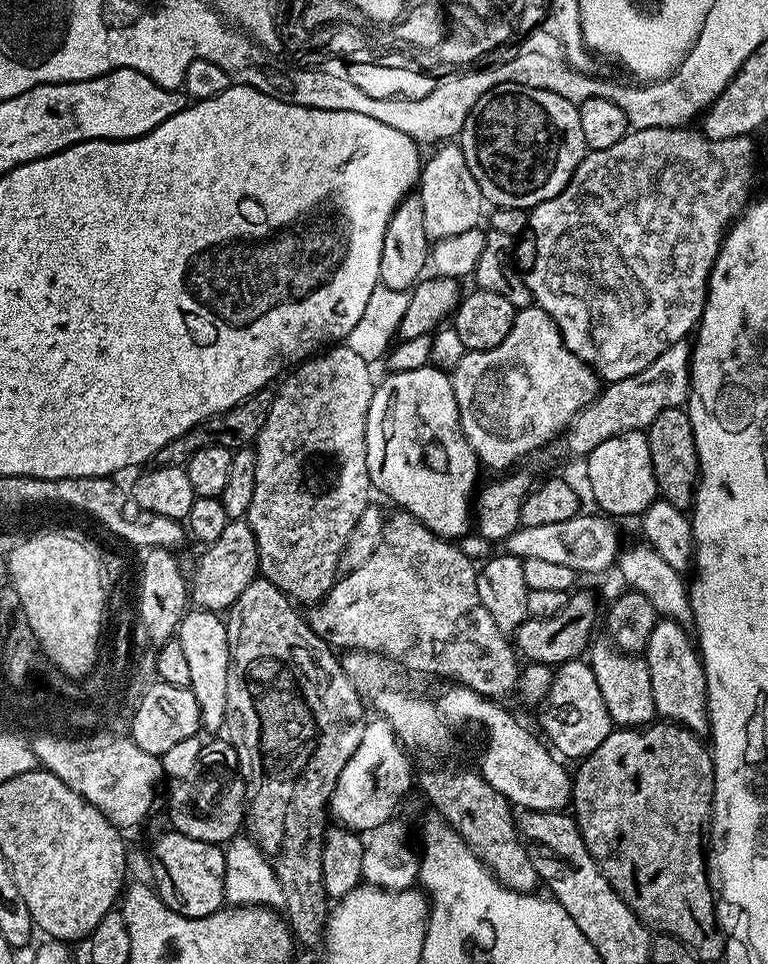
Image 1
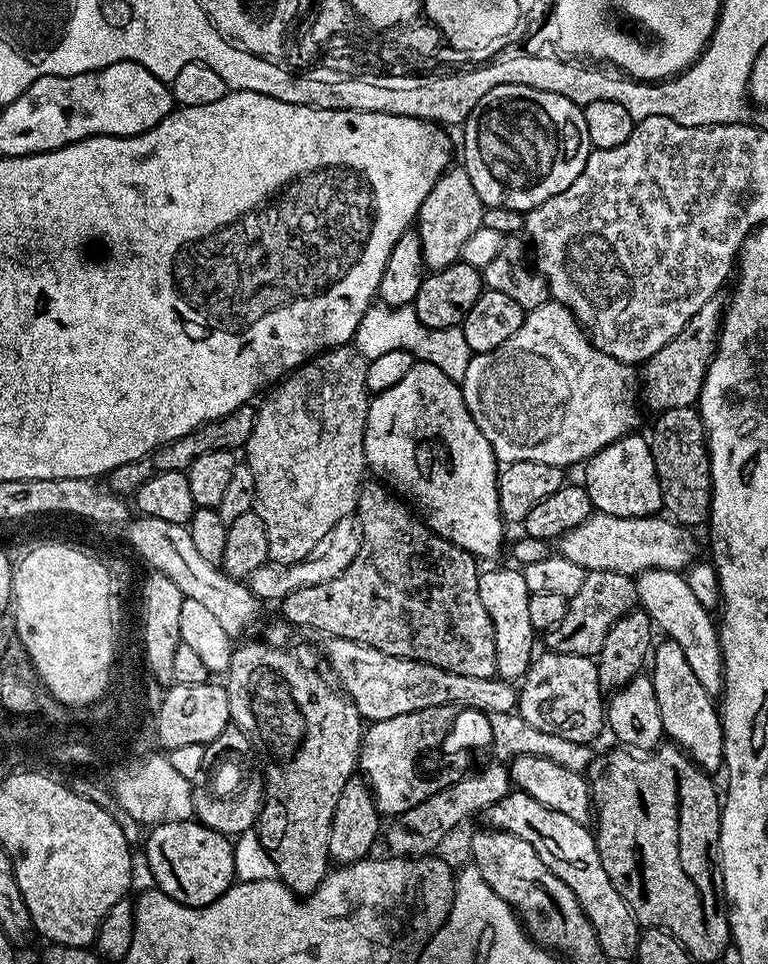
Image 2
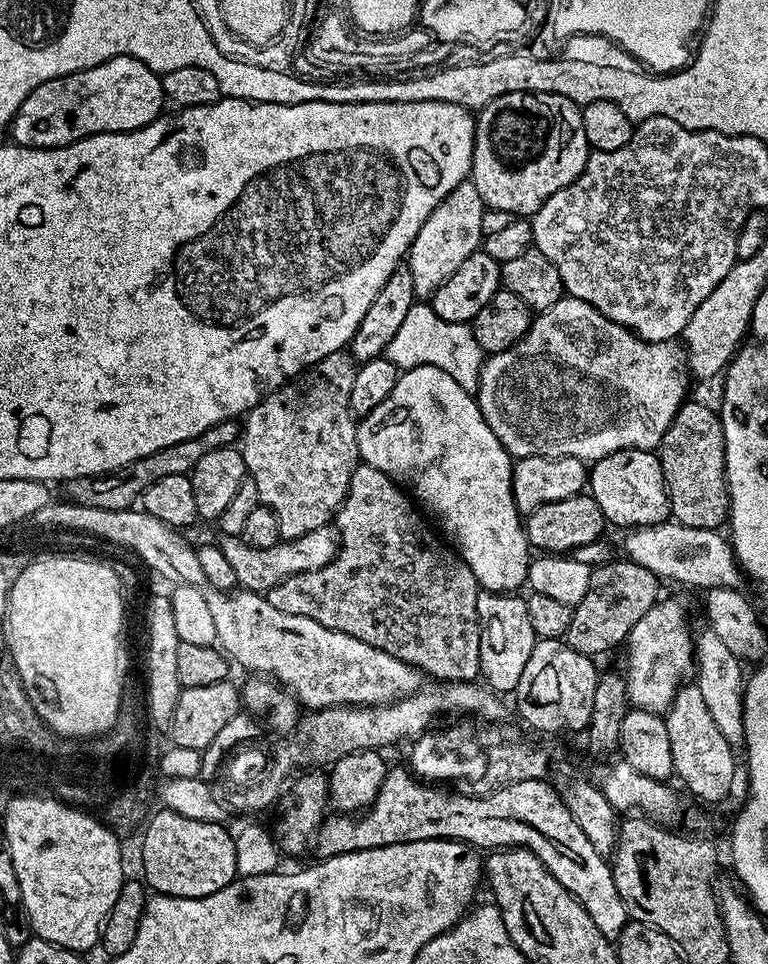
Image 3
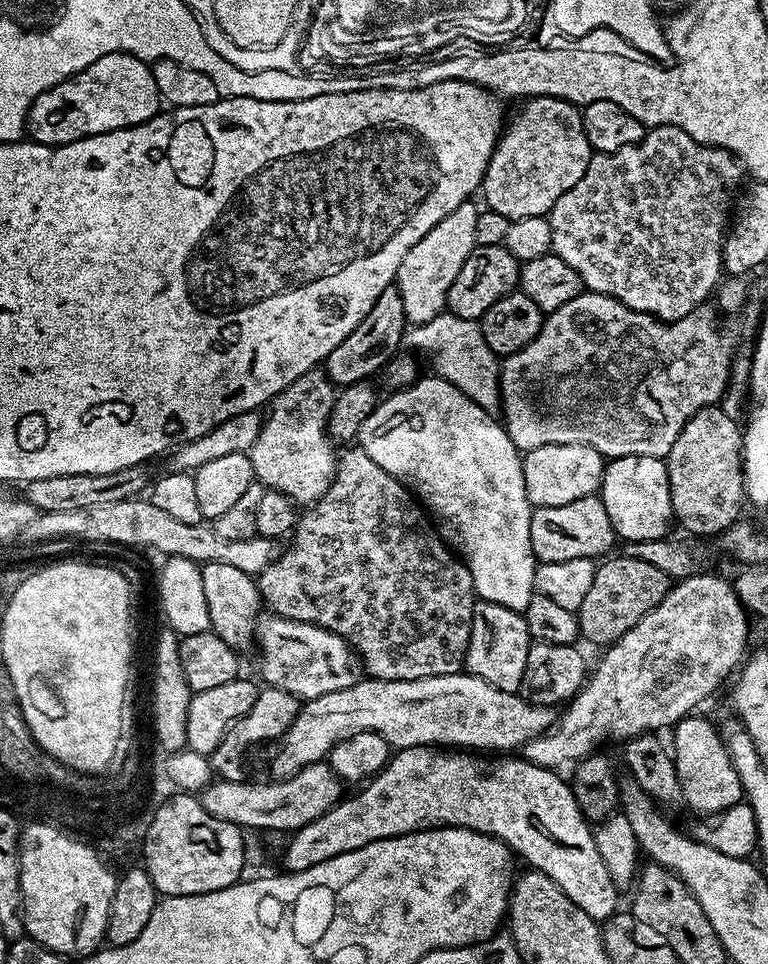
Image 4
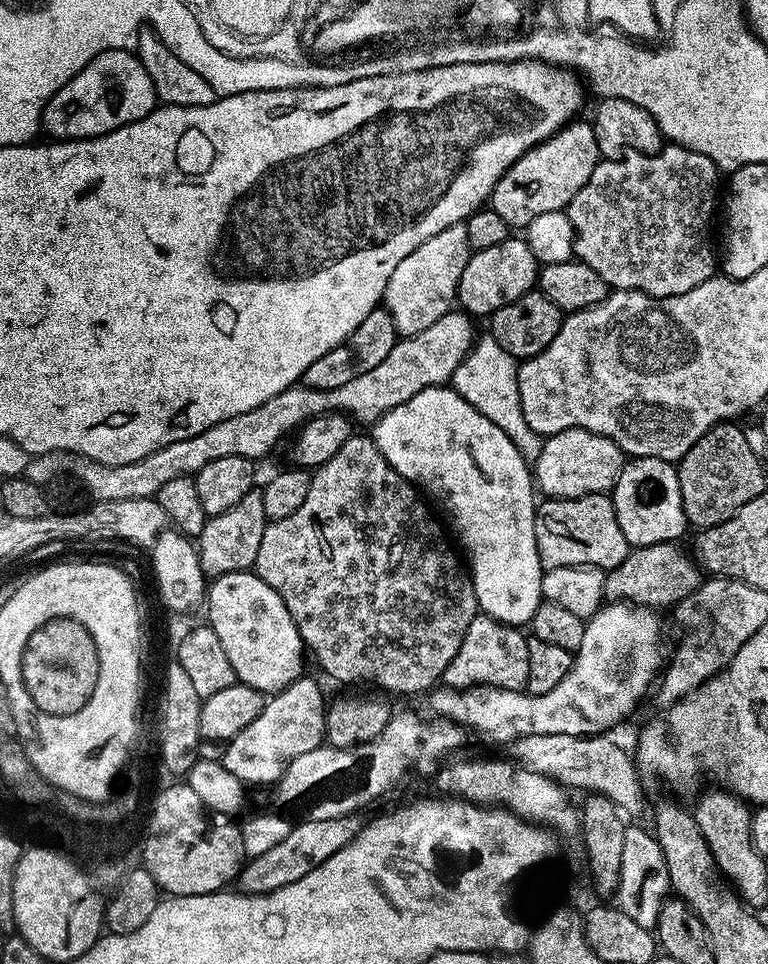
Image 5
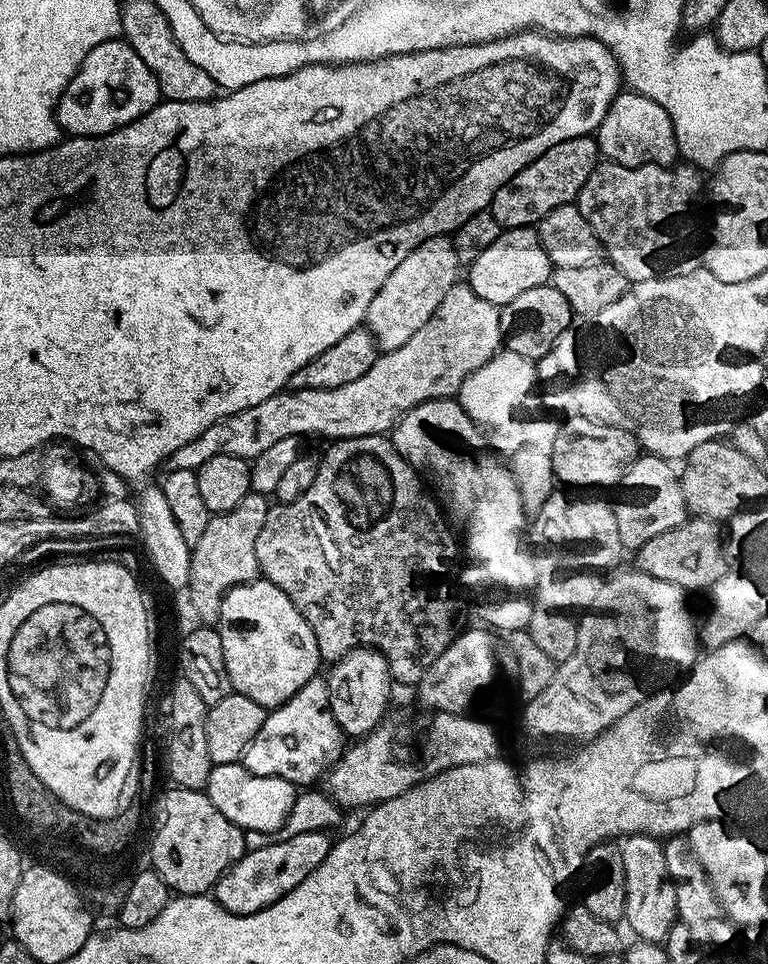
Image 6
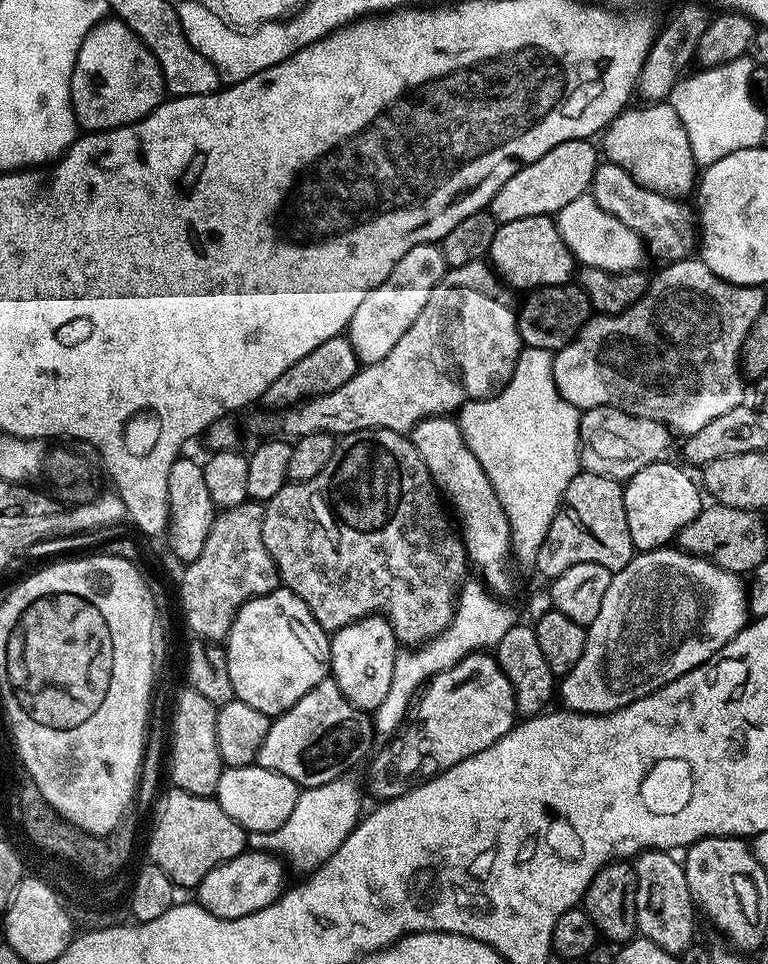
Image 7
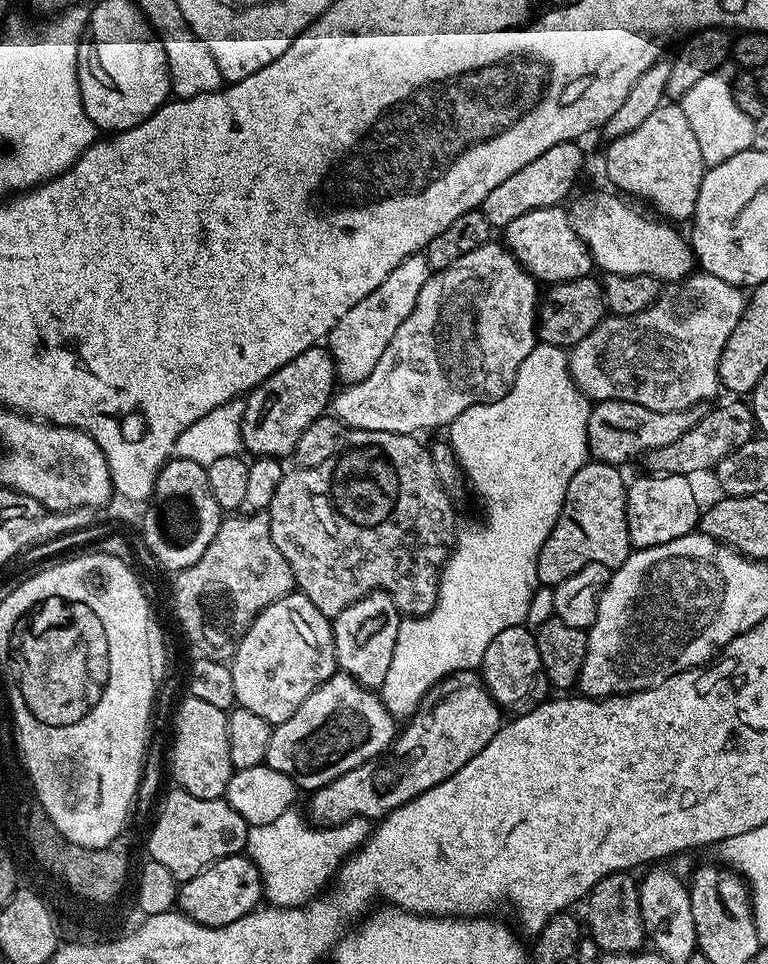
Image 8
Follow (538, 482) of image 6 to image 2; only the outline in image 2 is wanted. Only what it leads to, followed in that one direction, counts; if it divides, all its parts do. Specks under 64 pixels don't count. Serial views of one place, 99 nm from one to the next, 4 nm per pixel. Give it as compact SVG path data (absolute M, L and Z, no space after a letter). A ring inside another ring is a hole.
M412 304L401 308L373 306L366 310L362 322L354 337L354 347L369 361L382 358L382 354L390 354L390 350L400 348L410 353L417 361L438 366L446 378L457 382L463 381L466 366L470 366L473 352L466 346L466 338L459 326L454 328L427 328L418 322L418 314Z

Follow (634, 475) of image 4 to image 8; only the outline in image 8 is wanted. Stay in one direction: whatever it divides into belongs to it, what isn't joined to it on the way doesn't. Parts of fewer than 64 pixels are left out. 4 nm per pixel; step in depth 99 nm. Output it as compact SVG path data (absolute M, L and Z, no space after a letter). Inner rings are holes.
M643 475L627 485L626 526L633 549L662 546L666 542L674 542L674 538L697 531L702 504L696 501L693 481L687 476Z

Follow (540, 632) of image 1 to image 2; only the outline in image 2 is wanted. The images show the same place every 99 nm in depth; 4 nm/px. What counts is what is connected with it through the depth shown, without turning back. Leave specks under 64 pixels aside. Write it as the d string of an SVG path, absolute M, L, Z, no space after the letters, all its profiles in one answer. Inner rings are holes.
M606 570L585 571L582 590L568 601L566 618L557 628L543 633L542 644L547 651L558 654L595 657L602 642L606 642L608 627L618 618L637 607L636 582L624 573L612 573Z

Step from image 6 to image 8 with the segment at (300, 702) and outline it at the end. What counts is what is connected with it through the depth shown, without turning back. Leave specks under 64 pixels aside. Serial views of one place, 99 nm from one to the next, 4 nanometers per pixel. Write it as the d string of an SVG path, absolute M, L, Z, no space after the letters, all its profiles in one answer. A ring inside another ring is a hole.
M337 671L336 675L315 688L310 698L306 698L306 702L302 702L302 706L298 706L298 710L294 710L294 714L290 714L286 722L273 727L266 763L268 767L291 778L297 789L325 788L330 782L334 782L334 778L362 766L368 760L375 760L381 752L387 752L397 735L397 721L386 710L379 695L373 689L361 686L354 677Z

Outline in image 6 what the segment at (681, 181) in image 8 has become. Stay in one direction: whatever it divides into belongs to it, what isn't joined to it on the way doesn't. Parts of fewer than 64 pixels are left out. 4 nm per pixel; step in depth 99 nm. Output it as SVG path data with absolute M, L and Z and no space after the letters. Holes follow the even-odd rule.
M631 90L621 91L620 95L614 98L610 110L606 110L606 118L602 118L602 122L595 130L594 139L599 155L605 161L621 164L627 168L637 168L643 164L672 166L677 163L680 156L680 147L674 134L674 122L670 122L670 114L666 114L666 110L658 106L658 102Z

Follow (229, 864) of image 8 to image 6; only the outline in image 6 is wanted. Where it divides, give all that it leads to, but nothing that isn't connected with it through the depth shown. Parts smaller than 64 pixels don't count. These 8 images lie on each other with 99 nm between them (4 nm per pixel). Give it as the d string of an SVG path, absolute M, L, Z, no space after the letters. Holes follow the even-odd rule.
M327 831L297 834L288 841L274 842L273 845L262 846L245 851L241 860L234 862L218 878L214 889L214 898L224 909L235 916L254 914L290 894L306 874L314 874L318 866L322 866L322 858L330 854L334 843Z

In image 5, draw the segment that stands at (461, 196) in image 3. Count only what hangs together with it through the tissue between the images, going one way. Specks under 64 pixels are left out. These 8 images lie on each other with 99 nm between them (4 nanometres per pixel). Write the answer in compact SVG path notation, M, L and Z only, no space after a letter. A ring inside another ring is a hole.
M455 224L434 234L434 238L426 238L418 250L406 254L406 258L394 266L394 274L390 274L390 282L386 282L382 307L394 320L401 337L413 336L426 330L426 326L434 326L438 318L449 312L456 300L456 287L462 278L462 270L466 270L469 255L466 226Z

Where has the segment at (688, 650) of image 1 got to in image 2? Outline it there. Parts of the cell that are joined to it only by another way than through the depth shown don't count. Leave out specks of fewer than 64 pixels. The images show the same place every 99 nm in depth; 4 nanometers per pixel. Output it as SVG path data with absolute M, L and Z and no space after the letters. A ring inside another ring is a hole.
M667 638L661 641L654 648L650 675L654 682L654 694L658 694L658 710L662 714L665 737L682 749L704 772L719 773L724 767L724 723L720 720L714 697L706 692L702 682L698 682L678 642Z

